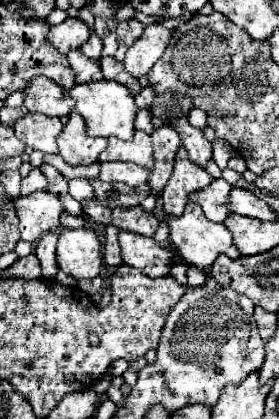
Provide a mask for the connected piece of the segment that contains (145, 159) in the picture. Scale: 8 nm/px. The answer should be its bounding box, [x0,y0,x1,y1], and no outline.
[101,132,153,170]

